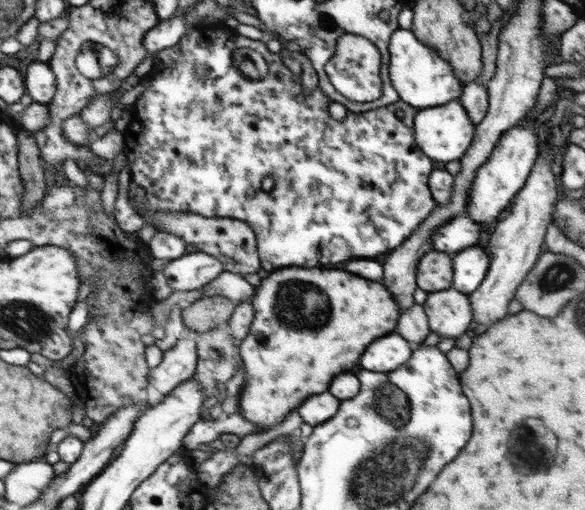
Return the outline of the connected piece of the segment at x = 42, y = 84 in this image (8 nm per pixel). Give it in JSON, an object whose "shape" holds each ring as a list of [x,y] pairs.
{"shape":[[[33,62],[26,74],[28,94],[39,104],[49,104],[57,92],[57,77],[48,63]]]}

